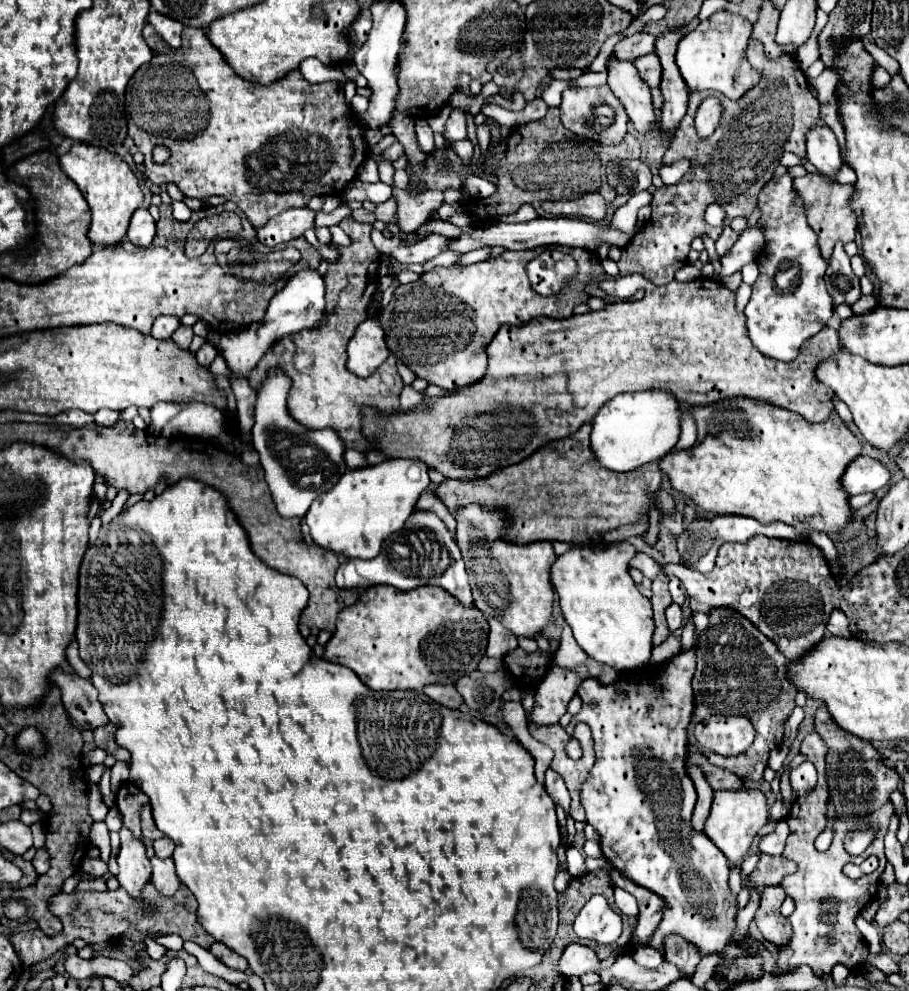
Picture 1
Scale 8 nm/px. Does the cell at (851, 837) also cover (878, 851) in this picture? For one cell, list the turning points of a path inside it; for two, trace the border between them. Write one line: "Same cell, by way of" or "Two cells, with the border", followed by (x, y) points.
Two cells, with the border (856, 828), (849, 828), (843, 841), (844, 848), (854, 856), (863, 854), (870, 847), (870, 844), (877, 837), (878, 829)

